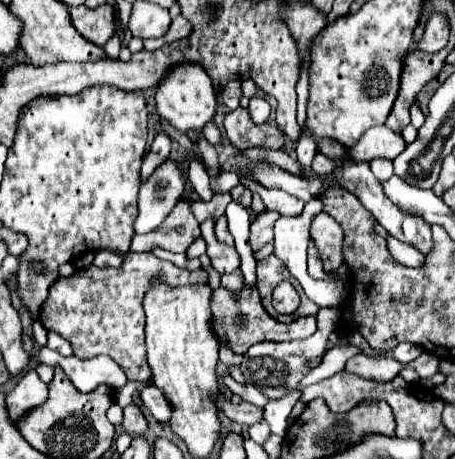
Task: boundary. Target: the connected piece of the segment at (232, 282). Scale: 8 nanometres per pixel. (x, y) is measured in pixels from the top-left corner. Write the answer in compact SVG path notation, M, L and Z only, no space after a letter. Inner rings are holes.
M240 269L234 271L234 273L230 273L230 275L222 275L220 281L221 285L224 285L226 289L230 289L232 293L238 293L242 289L242 285L244 285L244 279L242 279Z

